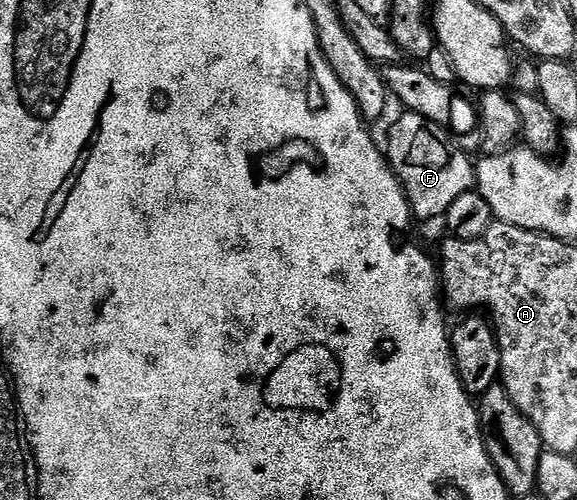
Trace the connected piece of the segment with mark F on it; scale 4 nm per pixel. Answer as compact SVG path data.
M405 111L394 121L389 131L389 140L383 143L389 167L393 170L393 176L401 182L414 220L440 220L447 213L451 201L459 197L459 193L474 190L474 160L469 160L449 140L448 133L442 124L427 121L427 117L419 117L414 111Z

